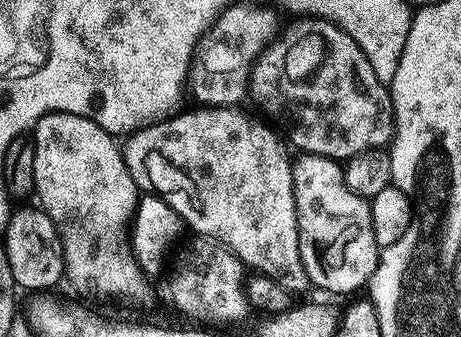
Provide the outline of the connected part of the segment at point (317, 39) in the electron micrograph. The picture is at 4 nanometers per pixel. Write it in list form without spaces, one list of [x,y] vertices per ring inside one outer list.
[[[305,16],[303,19],[292,19],[292,22],[283,29],[284,26],[279,30],[278,36],[269,40],[261,48],[255,60],[251,62],[252,78],[248,81],[248,89],[252,92],[252,101],[265,113],[265,115],[263,114],[265,118],[273,117],[273,119],[268,119],[275,122],[281,130],[284,128],[288,132],[289,139],[301,149],[301,154],[335,159],[340,163],[347,162],[349,157],[353,157],[354,154],[362,152],[363,149],[369,148],[373,144],[372,132],[376,129],[376,93],[370,86],[360,82],[360,68],[363,70],[366,65],[364,53],[358,47],[358,43],[354,43],[354,39],[350,39],[350,35],[346,35],[346,31],[342,31],[334,22],[325,21],[319,17]]]

